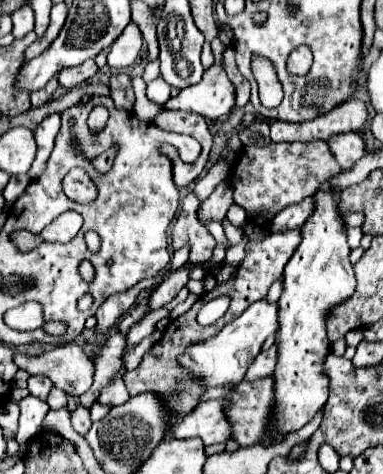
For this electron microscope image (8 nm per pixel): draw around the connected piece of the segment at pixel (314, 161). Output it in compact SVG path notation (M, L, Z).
M326 141L270 143L266 147L244 147L240 151L238 161L236 161L236 173L232 175L234 201L248 211L248 217L254 219L256 225L266 225L278 211L282 211L284 207L300 203L302 199L310 197L312 191L316 191L316 187L322 187L324 183L328 183L340 171L342 169L336 163L332 151L328 151Z

